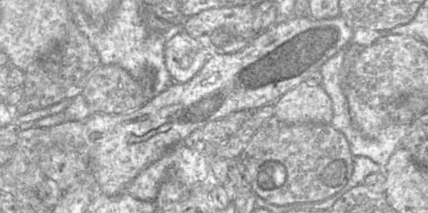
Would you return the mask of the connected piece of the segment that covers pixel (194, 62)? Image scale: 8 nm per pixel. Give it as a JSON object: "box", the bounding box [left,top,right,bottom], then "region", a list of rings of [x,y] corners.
{"box":[165,27,208,82],"region":[[[181,27],[168,36],[165,61],[174,82],[189,81],[201,70],[208,57],[202,45]]]}

